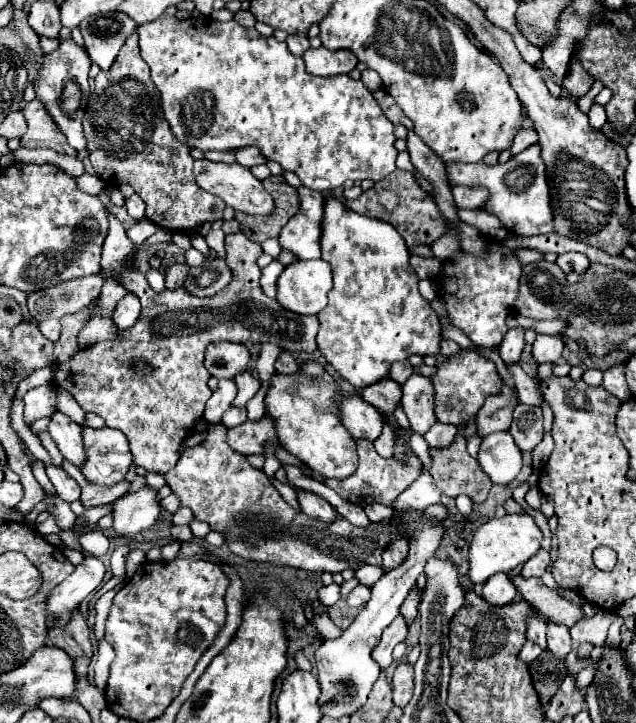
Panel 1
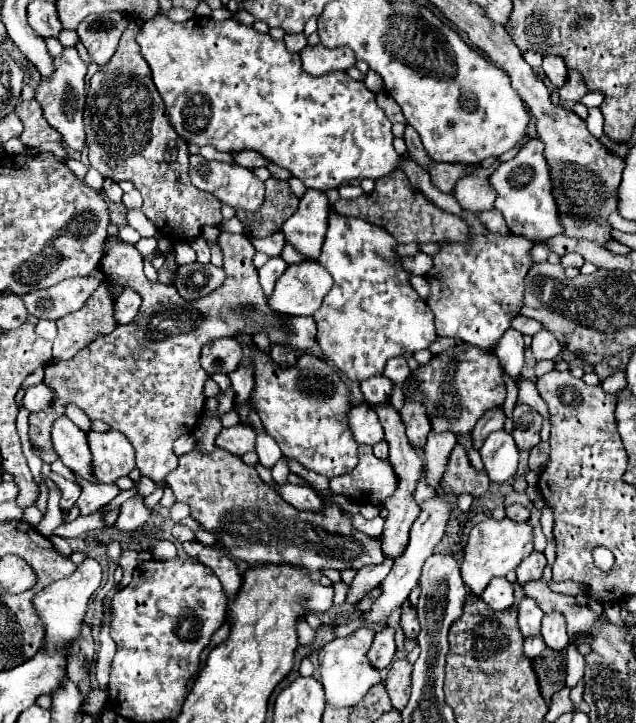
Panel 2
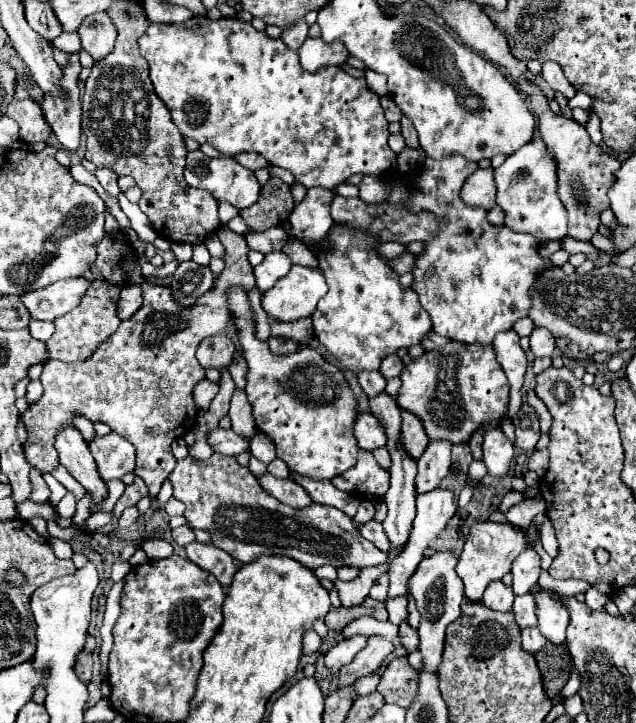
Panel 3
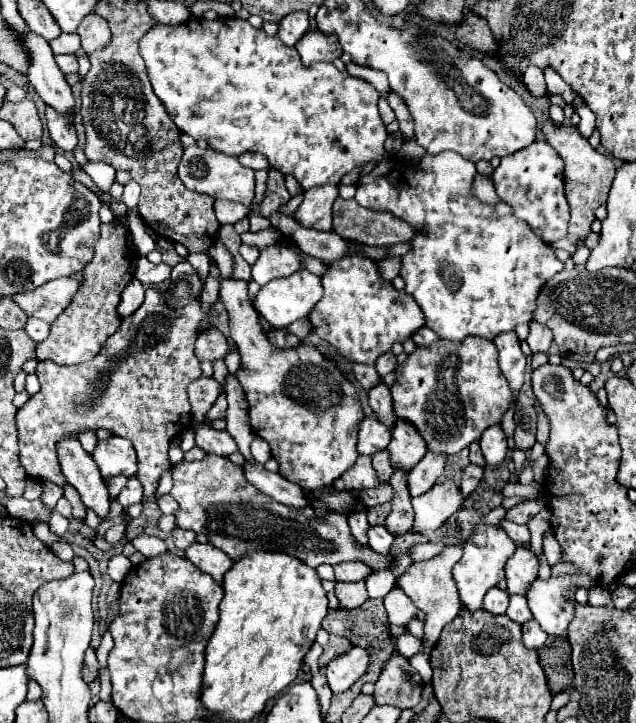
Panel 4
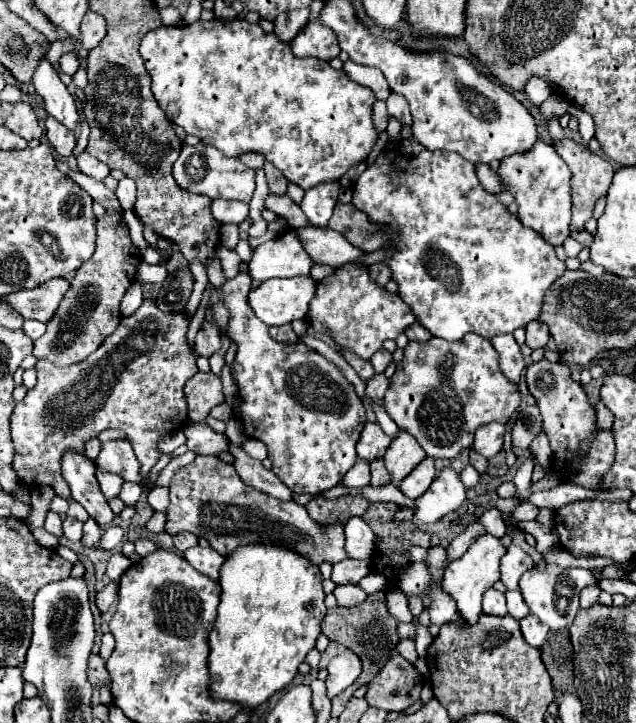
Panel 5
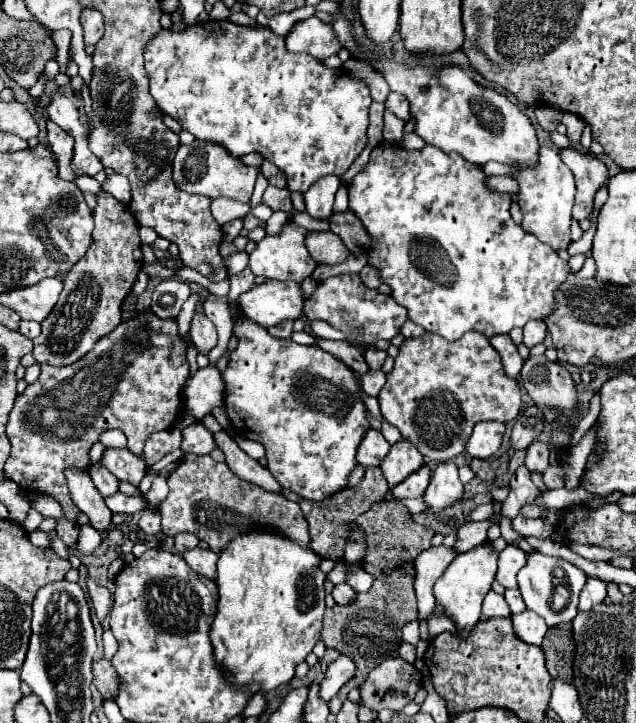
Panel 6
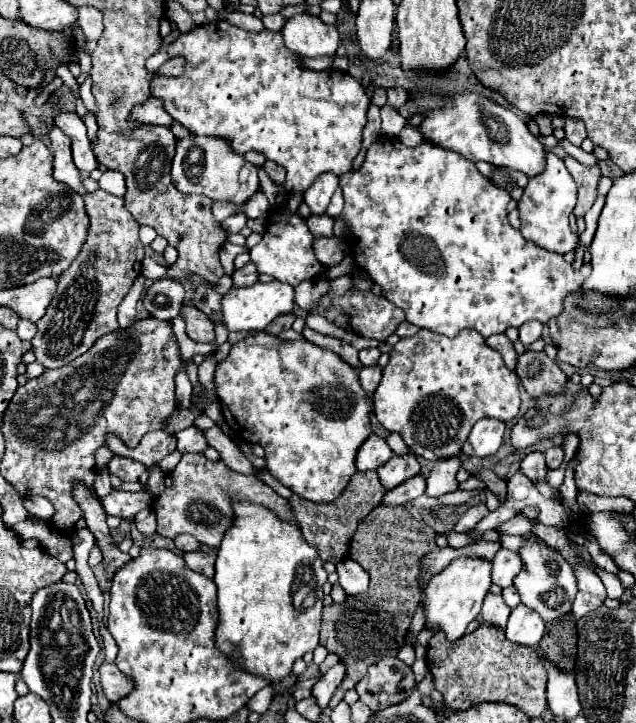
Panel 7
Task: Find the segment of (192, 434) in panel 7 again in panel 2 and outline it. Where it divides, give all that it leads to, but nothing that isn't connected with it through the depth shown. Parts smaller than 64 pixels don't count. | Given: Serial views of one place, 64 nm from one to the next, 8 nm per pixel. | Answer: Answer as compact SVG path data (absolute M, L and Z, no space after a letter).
M250 424L222 428L222 432L216 436L216 444L236 456L244 456L246 452L256 450L256 430Z

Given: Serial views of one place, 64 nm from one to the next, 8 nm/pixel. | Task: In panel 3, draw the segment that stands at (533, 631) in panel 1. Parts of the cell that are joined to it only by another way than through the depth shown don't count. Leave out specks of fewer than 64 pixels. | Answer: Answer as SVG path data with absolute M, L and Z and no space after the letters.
M528 592L524 596L516 596L514 600L514 606L512 606L512 612L516 616L516 622L518 626L524 630L524 628L534 628L538 626L538 616L536 616L536 602L534 602L534 596Z

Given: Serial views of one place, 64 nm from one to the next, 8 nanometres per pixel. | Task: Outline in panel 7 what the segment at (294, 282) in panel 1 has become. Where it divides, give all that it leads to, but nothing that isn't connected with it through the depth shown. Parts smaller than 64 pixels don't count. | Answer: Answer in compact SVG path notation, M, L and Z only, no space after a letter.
M272 280L272 282L256 282L248 288L232 288L222 298L222 320L226 326L238 326L240 330L264 330L274 318L292 314L296 306L294 286Z

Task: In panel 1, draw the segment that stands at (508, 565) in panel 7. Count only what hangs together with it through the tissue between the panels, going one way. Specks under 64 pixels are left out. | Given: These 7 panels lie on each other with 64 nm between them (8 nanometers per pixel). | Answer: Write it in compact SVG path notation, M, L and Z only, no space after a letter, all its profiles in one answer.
M540 550L538 554L534 554L534 556L524 564L522 576L526 576L526 578L530 578L530 576L540 578L540 576L546 572L548 564L550 564L550 554L548 554L546 550Z

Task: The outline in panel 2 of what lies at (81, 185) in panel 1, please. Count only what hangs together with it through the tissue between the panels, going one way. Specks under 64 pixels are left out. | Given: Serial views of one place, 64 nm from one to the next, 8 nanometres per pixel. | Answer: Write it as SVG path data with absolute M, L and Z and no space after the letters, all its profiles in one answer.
M90 168L88 170L88 174L86 174L86 178L84 178L84 184L86 186L90 186L92 190L102 190L102 184L104 184L104 178L98 174L97 170L94 170L94 168Z

